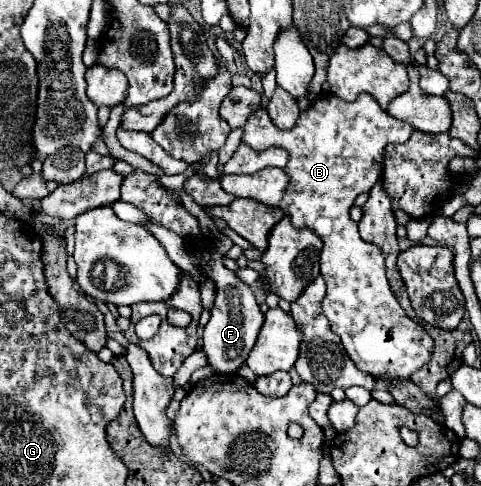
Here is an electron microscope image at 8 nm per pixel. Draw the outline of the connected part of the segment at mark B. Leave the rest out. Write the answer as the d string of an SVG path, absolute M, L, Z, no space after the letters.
M327 95L309 106L290 131L276 129L266 111L260 109L248 119L242 135L242 141L252 145L252 149L278 145L290 153L284 169L290 175L290 189L280 209L290 215L292 225L298 225L298 229L308 227L324 241L320 273L328 285L328 293L322 301L322 311L334 333L340 335L356 367L378 379L410 379L434 353L434 341L428 331L414 323L400 307L386 279L382 249L366 243L350 219L354 199L360 193L368 193L380 175L384 147L390 143L406 143L412 133L412 125L384 111L372 95L362 95L354 103Z

